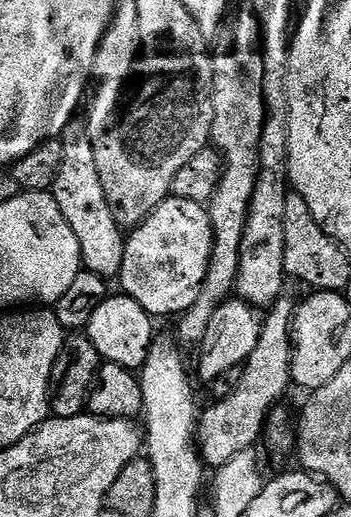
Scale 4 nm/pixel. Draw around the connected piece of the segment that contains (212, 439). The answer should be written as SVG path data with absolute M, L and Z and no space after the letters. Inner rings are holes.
M283 295L264 314L259 343L255 343L255 351L251 351L243 366L242 383L227 399L213 401L210 409L200 414L195 440L201 460L206 466L216 467L231 463L231 459L235 459L239 451L254 448L260 437L262 440L271 414L278 408L277 400L291 389L294 308L295 301L292 301L289 295Z

